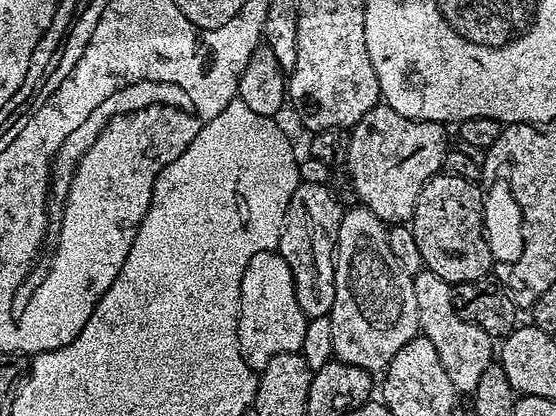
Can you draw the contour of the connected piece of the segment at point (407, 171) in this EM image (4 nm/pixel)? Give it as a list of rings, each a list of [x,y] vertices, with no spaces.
[[[383,102],[362,114],[360,121],[348,133],[350,154],[346,165],[346,173],[352,179],[352,188],[360,199],[357,201],[389,226],[411,221],[418,206],[418,194],[422,194],[426,182],[430,182],[443,169],[444,155],[450,150],[448,132],[445,125],[429,120],[411,120]]]

